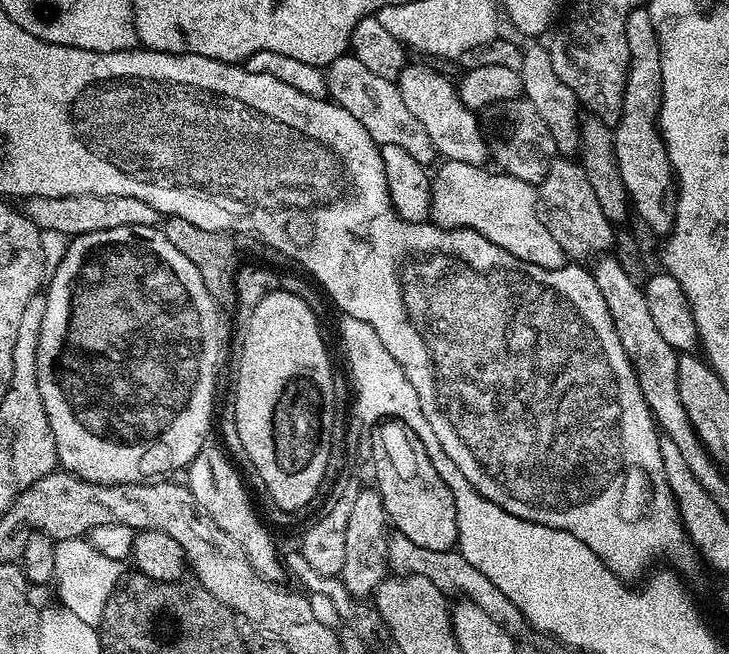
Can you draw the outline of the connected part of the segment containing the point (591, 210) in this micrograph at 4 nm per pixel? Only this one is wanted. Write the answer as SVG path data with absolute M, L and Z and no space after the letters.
M557 158L552 161L548 167L546 178L536 188L537 196L537 214L540 215L543 225L550 230L551 236L555 241L561 244L569 257L580 258L576 256L592 256L604 254L613 247L614 244L614 225L612 221L606 218L606 214L602 214L602 206L598 206L594 190L590 186L590 182L586 179L584 167L572 158Z

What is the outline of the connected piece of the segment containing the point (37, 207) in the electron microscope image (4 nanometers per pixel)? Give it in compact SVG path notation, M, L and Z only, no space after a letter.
M74 194L62 198L42 198L30 196L23 201L22 211L34 226L38 226L41 232L46 230L58 230L58 234L66 234L69 238L75 238L82 234L94 234L98 230L114 230L118 226L150 226L157 227L161 223L162 213L154 210L150 202L142 202L139 198L122 198L121 196L99 196L98 194Z

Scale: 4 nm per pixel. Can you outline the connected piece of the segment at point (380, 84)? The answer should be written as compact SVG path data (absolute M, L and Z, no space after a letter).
M351 54L339 56L333 64L327 65L326 75L328 96L338 106L342 106L342 110L350 110L350 114L362 122L366 134L370 134L376 144L398 146L406 150L410 158L425 166L431 165L432 159L437 159L438 153L434 142L430 142L430 134L426 134L426 130L422 130L422 122L410 114L406 102L402 102L399 87L393 81L378 78L378 74L366 70L366 66L362 66L362 62L358 62L358 58Z

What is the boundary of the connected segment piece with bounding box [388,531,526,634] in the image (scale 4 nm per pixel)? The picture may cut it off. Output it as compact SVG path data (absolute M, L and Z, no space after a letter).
M393 531L388 537L388 566L396 574L430 578L430 582L438 586L442 594L457 592L457 597L482 606L482 610L486 610L486 614L490 614L490 618L494 618L494 622L501 624L507 632L519 634L526 628L524 615L520 613L518 606L514 606L514 602L510 602L510 598L506 598L506 594L502 594L502 590L498 590L498 586L494 586L494 582L490 582L490 578L486 578L482 570L474 570L474 566L466 562L466 558L459 550L450 552L426 550L426 546L414 546L410 538Z

